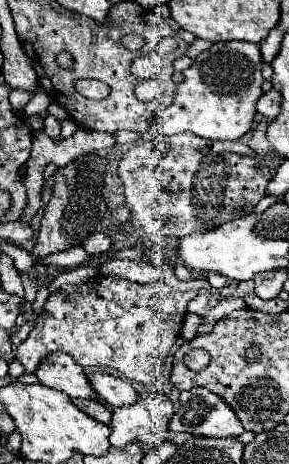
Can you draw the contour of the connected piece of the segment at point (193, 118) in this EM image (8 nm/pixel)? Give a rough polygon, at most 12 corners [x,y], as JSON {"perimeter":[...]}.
{"perimeter":[[215,43],[183,73],[165,135],[237,141],[261,97],[261,51]]}

